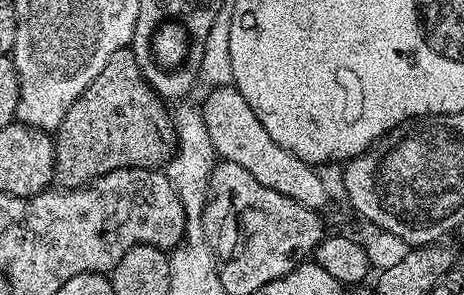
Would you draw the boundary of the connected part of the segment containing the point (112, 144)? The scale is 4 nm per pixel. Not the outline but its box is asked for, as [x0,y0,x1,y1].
[54,47,176,189]

